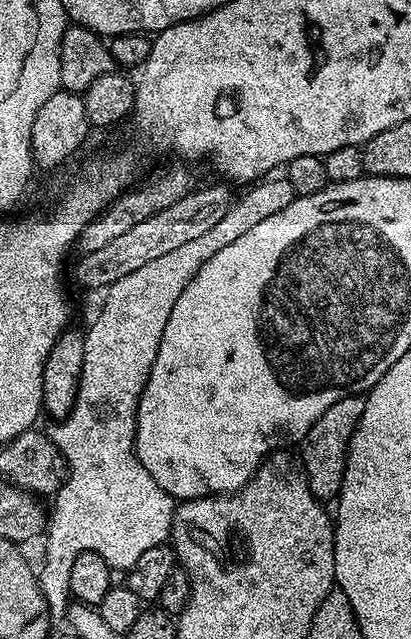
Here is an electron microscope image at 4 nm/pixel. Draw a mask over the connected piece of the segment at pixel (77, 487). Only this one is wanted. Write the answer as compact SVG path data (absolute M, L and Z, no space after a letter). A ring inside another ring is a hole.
M265 178L254 183L245 193L238 195L233 204L219 218L207 234L186 242L168 254L161 255L151 262L146 262L140 270L126 274L119 278L119 282L109 285L104 293L105 301L97 312L90 328L84 329L85 345L83 346L83 370L81 371L81 385L77 391L77 401L72 410L51 431L53 445L61 451L65 459L65 480L61 484L59 498L54 499L51 511L47 516L47 531L45 540L45 569L40 569L39 579L43 598L47 598L50 617L64 617L71 603L69 587L71 586L71 566L75 558L84 552L99 554L114 570L132 570L155 546L166 543L173 531L173 509L175 501L155 482L152 474L145 469L143 462L137 456L135 445L137 442L137 407L149 380L151 366L155 362L155 354L159 354L159 342L163 342L163 329L167 326L167 318L171 318L171 310L175 302L179 302L179 294L187 290L187 282L199 274L199 266L207 262L219 250L224 250L235 238L239 238L251 226L263 222L270 214L276 214L291 206L295 193L289 179Z

